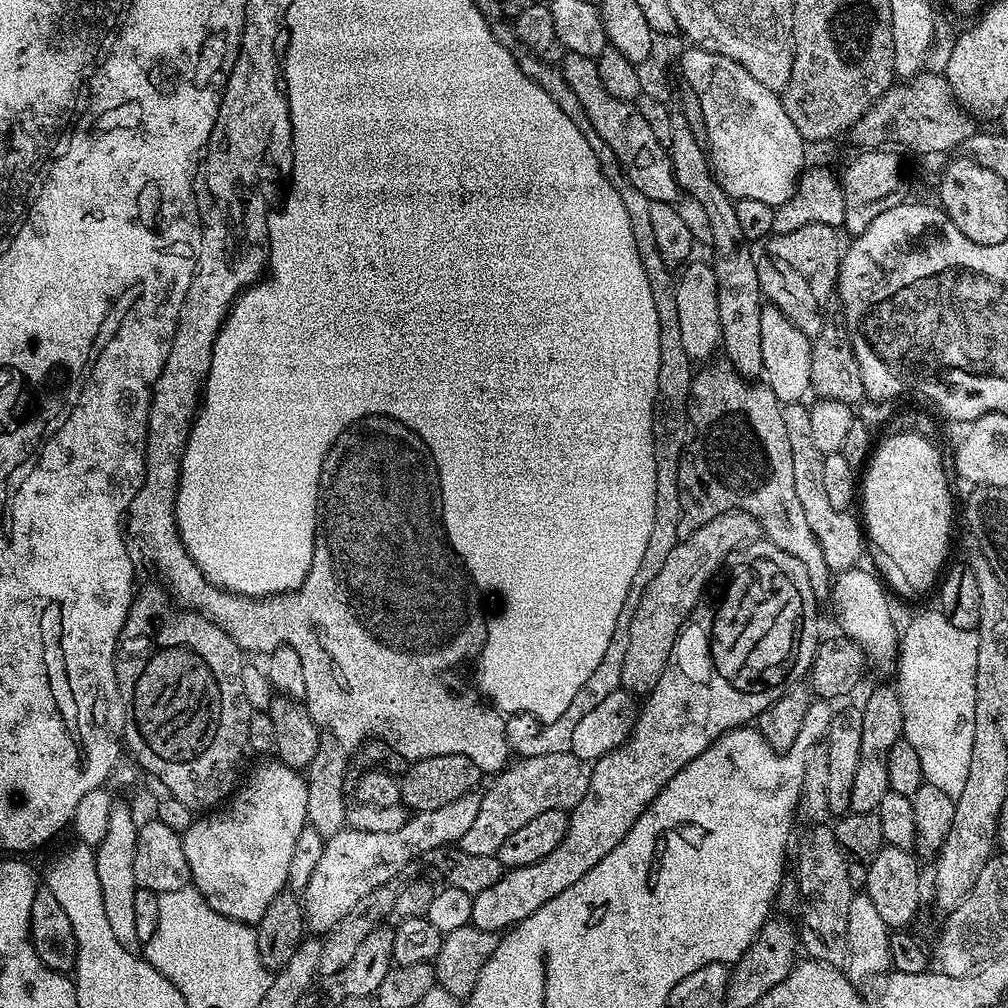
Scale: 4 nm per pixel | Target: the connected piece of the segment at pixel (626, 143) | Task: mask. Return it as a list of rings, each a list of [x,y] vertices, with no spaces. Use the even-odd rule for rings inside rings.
[[[565,51],[558,71],[562,78],[566,78],[570,90],[574,90],[578,102],[582,102],[582,110],[586,110],[594,130],[598,130],[598,138],[602,138],[602,142],[606,142],[606,146],[614,150],[614,158],[624,169],[628,181],[646,199],[675,205],[681,199],[682,190],[672,173],[672,159],[668,156],[667,147],[660,144],[658,138],[654,138],[646,118],[642,118],[635,103],[614,98],[614,94],[606,91],[606,86],[602,86],[602,78],[598,78],[598,66],[591,56]]]

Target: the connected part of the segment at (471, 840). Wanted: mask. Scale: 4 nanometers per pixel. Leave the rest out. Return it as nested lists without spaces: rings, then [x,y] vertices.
[[[570,750],[567,752],[555,752],[554,754],[542,754],[541,756],[526,756],[509,763],[495,777],[496,780],[488,789],[483,789],[478,806],[478,818],[466,834],[458,842],[466,854],[486,854],[495,856],[496,851],[514,834],[545,810],[562,808],[571,810],[586,794],[590,786],[591,767],[585,761],[579,760]]]

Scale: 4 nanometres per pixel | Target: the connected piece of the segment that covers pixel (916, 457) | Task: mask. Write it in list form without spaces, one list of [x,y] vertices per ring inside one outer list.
[[[892,432],[881,444],[879,441],[875,445],[870,463],[862,476],[862,524],[866,529],[867,539],[869,536],[876,543],[877,550],[900,571],[901,578],[916,592],[937,587],[949,563],[948,547],[952,544],[952,496],[948,493],[948,476],[944,473],[944,460],[932,442],[929,437],[916,432]]]

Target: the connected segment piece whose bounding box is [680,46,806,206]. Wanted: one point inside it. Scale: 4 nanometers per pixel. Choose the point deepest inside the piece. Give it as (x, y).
(756, 152)

